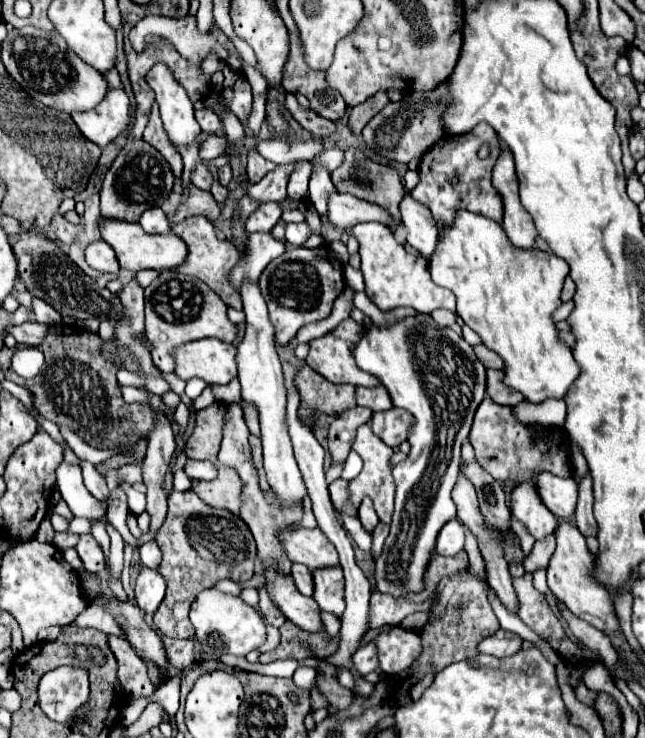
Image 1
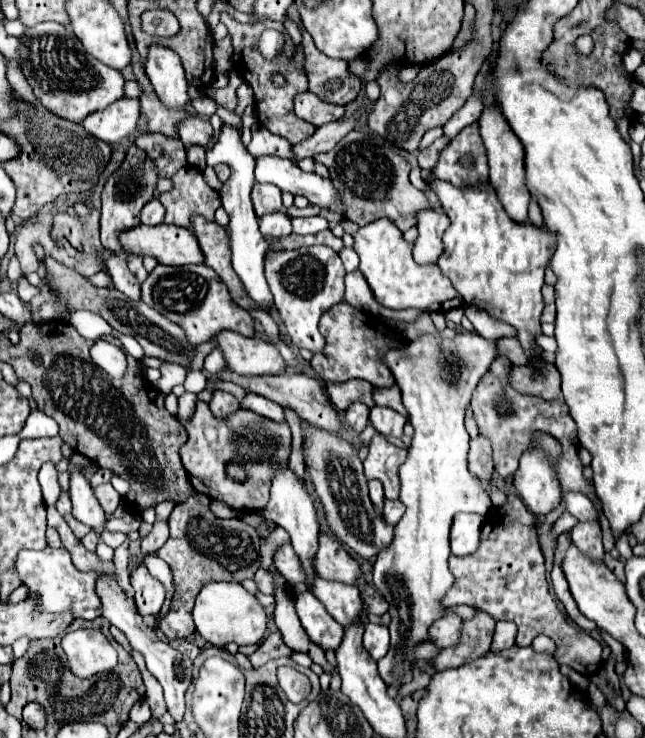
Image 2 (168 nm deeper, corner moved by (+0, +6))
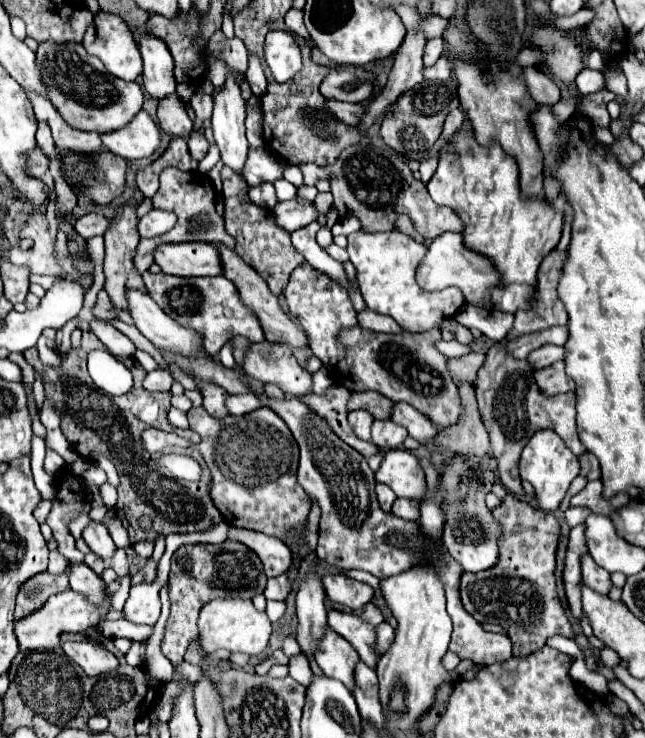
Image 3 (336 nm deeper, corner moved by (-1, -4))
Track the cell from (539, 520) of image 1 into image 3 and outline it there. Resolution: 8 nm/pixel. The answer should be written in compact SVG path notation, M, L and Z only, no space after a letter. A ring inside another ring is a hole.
M553 430L537 432L527 442L527 446L523 448L523 454L521 454L521 460L519 460L521 480L527 480L527 482L533 484L537 506L543 512L553 512L553 510L559 508L559 504L567 496L567 490L569 490L573 478L580 472L579 458L573 452L569 452L569 448L563 444L563 440Z

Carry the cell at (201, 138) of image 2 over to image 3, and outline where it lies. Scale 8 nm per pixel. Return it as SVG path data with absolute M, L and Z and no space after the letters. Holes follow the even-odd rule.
M169 96L169 100L159 102L157 118L159 118L161 130L171 136L189 138L195 132L193 122L189 120L189 116L185 112L185 104L181 104L181 100L177 96Z

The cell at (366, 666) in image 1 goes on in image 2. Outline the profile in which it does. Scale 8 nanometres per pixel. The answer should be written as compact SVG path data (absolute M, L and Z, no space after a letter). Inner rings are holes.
M368 622L364 630L364 648L370 652L370 656L374 660L380 660L388 652L388 644L390 644L388 626Z

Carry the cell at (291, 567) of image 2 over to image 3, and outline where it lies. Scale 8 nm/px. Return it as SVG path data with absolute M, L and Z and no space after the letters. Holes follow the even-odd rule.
M229 528L229 540L237 540L253 548L253 552L261 558L267 576L285 574L291 566L291 550L279 538L271 538L245 528Z

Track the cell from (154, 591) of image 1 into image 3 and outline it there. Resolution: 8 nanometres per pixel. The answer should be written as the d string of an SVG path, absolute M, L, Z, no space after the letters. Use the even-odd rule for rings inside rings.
M161 562L157 570L157 578L153 582L141 582L131 586L129 598L123 608L123 614L127 620L135 624L147 624L147 626L153 626L159 620L159 614L161 614L159 590L167 584L167 574L169 574L169 568L167 564Z

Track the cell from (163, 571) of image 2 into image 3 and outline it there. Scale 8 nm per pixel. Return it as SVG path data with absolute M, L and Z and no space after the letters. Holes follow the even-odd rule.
M167 586L161 588L161 602L163 602L161 618L153 626L151 638L145 642L145 648L147 648L145 668L147 668L147 672L153 680L157 680L159 684L167 684L167 682L173 680L173 664L161 652L161 640L163 640L163 632L165 632L165 624L167 624L167 618L169 618L169 608L171 608Z

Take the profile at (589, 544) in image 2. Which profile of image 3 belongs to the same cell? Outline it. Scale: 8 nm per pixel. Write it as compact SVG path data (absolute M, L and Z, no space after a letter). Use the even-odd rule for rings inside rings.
M589 554L581 556L581 572L583 572L583 582L597 590L599 594L607 594L611 590L611 578L609 572L605 572L599 564L595 564L595 560Z

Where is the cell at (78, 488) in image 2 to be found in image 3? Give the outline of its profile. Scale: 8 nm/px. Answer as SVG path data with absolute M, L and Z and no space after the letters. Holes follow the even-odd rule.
M91 522L83 530L83 540L103 560L111 560L111 556L115 554L115 542L113 542L113 538L111 538L111 534L109 534L109 530L107 530L105 524Z

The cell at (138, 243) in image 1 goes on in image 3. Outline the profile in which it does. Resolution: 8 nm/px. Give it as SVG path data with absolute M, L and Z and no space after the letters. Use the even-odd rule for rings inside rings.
M161 244L153 252L155 264L165 272L173 276L219 276L221 264L219 254L213 244Z

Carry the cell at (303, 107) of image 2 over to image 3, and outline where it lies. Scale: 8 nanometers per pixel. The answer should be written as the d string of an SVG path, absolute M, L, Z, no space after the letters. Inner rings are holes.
M327 100L325 106L331 110L331 114L347 124L347 126L357 126L357 120L361 118L361 112L363 112L363 106L361 104L345 104L345 102L333 102L333 100Z

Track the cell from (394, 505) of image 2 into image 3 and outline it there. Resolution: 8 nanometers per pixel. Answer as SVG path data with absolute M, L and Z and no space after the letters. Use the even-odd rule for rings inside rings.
M395 500L393 514L401 516L403 520L417 520L419 504L417 504L417 500Z

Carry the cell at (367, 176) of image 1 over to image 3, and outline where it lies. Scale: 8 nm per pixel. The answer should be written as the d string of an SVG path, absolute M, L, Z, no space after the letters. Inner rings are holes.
M369 136L359 144L347 146L341 156L325 166L329 176L331 192L335 196L335 210L339 218L355 216L361 222L363 232L389 232L395 230L395 222L401 214L407 214L415 230L425 238L433 240L443 232L461 232L463 224L451 208L439 206L427 194L421 180L413 178L413 172L393 148L389 148L379 136Z

